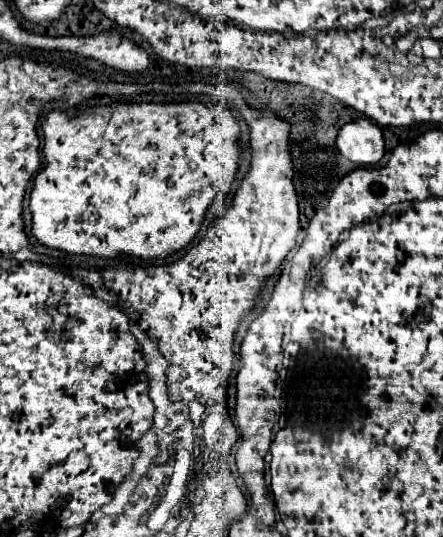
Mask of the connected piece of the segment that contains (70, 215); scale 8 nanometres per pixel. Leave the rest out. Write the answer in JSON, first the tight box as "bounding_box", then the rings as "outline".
{"bounding_box":[30,103,240,259],"outline":[[[116,103],[110,107],[94,107],[88,113],[80,113],[70,119],[66,113],[52,111],[46,115],[42,123],[44,131],[44,159],[46,167],[36,175],[34,189],[30,193],[30,209],[32,209],[32,233],[40,243],[52,249],[62,249],[68,253],[86,253],[100,257],[116,257],[120,253],[142,257],[142,259],[160,259],[166,257],[184,245],[188,245],[198,233],[206,207],[222,193],[230,189],[238,167],[238,133],[240,127],[226,105],[202,105],[202,103],[142,103],[142,105],[124,105]]]}

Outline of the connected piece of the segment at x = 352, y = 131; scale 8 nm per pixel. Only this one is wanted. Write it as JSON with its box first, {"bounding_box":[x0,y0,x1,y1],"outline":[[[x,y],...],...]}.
{"bounding_box":[336,119,384,165],"outline":[[[368,119],[348,123],[340,129],[336,137],[336,147],[344,159],[356,165],[376,165],[384,155],[382,131]]]}

